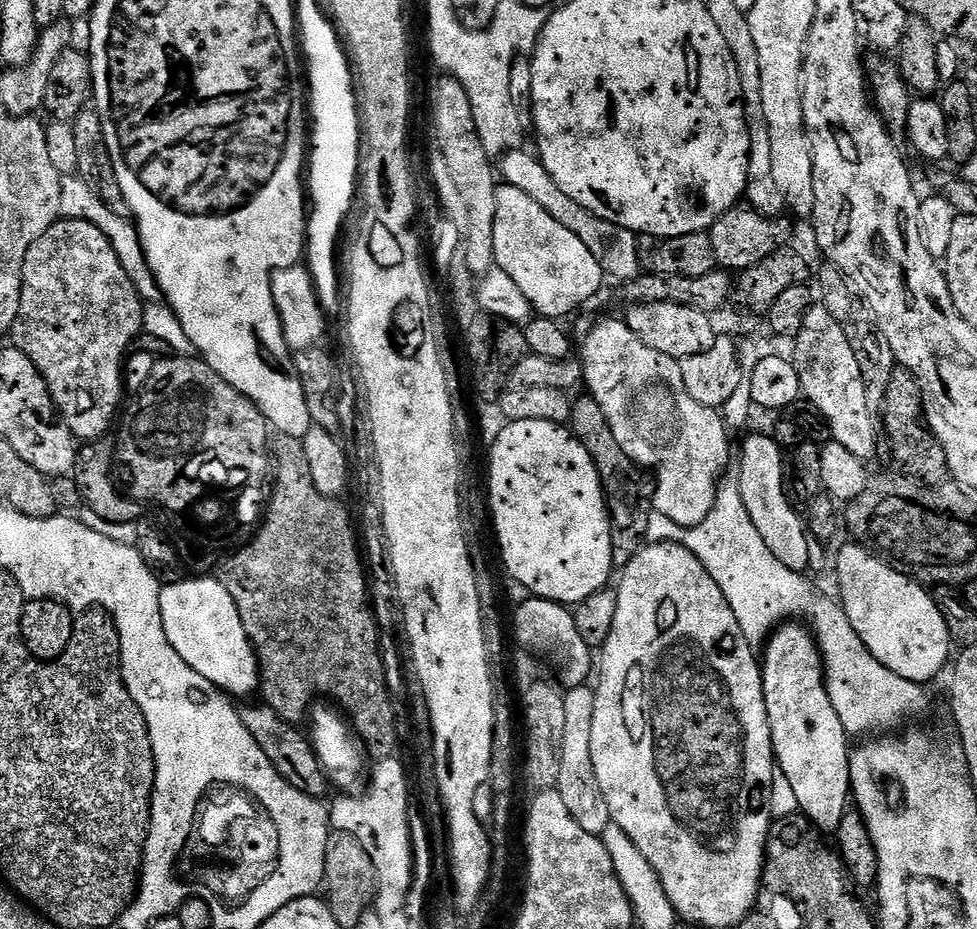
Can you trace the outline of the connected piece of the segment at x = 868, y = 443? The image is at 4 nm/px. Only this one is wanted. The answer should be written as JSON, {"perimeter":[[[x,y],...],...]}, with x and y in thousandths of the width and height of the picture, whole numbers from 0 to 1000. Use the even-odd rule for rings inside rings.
{"perimeter":[[[832,329],[825,338],[821,355],[813,365],[813,371],[815,371],[813,391],[817,398],[822,429],[824,432],[827,429],[843,447],[843,452],[852,464],[851,473],[855,477],[866,480],[866,484],[870,484],[878,494],[892,496],[892,491],[897,487],[899,456],[898,453],[897,456],[893,453],[896,452],[895,445],[886,433],[886,411],[882,411],[882,398],[878,398],[878,385],[874,385],[874,377],[870,374],[862,351],[858,351],[858,342],[854,342],[854,338],[850,338],[850,334],[842,329]]]}

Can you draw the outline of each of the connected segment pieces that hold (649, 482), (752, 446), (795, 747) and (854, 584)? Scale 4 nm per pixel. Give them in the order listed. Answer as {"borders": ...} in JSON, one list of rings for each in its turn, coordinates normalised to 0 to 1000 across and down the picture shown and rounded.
{"borders":[[[[595,426],[595,431],[591,429],[585,436],[583,464],[592,476],[596,476],[596,480],[600,480],[614,511],[622,554],[626,561],[626,610],[637,614],[661,584],[661,562],[665,562],[665,553],[669,550],[671,522],[668,513],[649,498],[637,480],[633,480],[633,471],[628,471],[628,463],[624,454],[620,454],[616,437],[612,437],[606,426]]],[[[789,468],[764,470],[762,479],[757,482],[757,508],[755,507],[757,531],[759,540],[764,540],[764,553],[768,553],[768,562],[772,562],[776,575],[780,575],[780,583],[784,583],[788,596],[792,596],[796,605],[809,609],[809,614],[826,617],[827,606],[831,603],[831,586],[827,582],[829,573],[825,567],[824,557],[820,552],[819,555],[815,552],[816,544],[809,537],[809,531],[802,520],[802,493],[803,488]]],[[[803,670],[787,685],[780,699],[780,734],[790,791],[790,807],[794,811],[797,834],[802,835],[813,849],[816,871],[840,896],[855,897],[858,885],[862,885],[864,877],[870,873],[870,789],[865,786],[862,773],[858,773],[854,756],[850,756],[850,747],[843,733],[843,708],[839,704],[839,696],[835,694],[834,685],[822,671]]],[[[868,583],[857,596],[856,624],[860,628],[858,646],[866,657],[866,665],[870,665],[870,674],[874,674],[878,687],[882,687],[890,704],[895,704],[895,708],[899,708],[899,713],[903,713],[907,721],[919,726],[919,730],[949,737],[950,732],[956,731],[966,718],[971,718],[970,705],[976,702],[976,694],[970,681],[968,665],[964,665],[964,657],[960,657],[953,636],[941,624],[915,614],[896,594],[879,583]]]]}

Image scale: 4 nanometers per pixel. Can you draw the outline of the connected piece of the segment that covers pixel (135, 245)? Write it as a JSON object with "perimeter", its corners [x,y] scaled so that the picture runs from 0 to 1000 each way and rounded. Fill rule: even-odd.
{"perimeter":[[[77,187],[62,193],[60,231],[68,237],[87,237],[100,243],[100,248],[104,248],[104,252],[108,252],[113,265],[117,265],[117,273],[121,273],[121,282],[125,286],[125,291],[129,291],[133,304],[137,304],[143,322],[148,325],[168,323],[168,314],[164,311],[154,291],[138,240],[130,233],[117,230],[117,226],[113,226],[113,222],[108,222],[108,217],[104,217],[104,213],[100,213],[100,209],[96,209],[96,205],[92,205],[92,200],[88,200],[88,196]]]}

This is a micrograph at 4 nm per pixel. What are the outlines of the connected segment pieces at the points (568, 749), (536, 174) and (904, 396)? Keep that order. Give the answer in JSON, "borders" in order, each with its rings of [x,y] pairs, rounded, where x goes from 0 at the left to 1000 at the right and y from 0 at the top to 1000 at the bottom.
{"borders":[[[[605,740],[583,741],[577,745],[579,756],[579,786],[576,791],[574,827],[572,830],[571,851],[579,872],[604,898],[617,901],[618,895],[626,886],[626,877],[620,868],[620,859],[612,846],[608,825],[604,816],[604,781],[608,781],[609,744]]],[[[536,163],[516,165],[510,177],[510,185],[515,197],[526,200],[530,205],[534,205],[534,209],[547,213],[547,217],[551,217],[551,222],[555,222],[555,226],[559,226],[559,230],[563,230],[563,235],[567,235],[567,239],[575,239],[575,243],[579,243],[579,248],[583,248],[583,252],[592,252],[592,256],[596,256],[600,269],[604,269],[604,273],[608,273],[608,278],[612,278],[612,286],[616,286],[619,298],[626,300],[627,297],[628,300],[635,301],[634,304],[642,304],[650,301],[652,297],[656,296],[657,285],[652,251],[646,250],[644,245],[633,243],[628,239],[620,239],[620,235],[612,235],[612,230],[604,230],[604,226],[600,226],[600,222],[592,222],[592,217],[588,217],[588,213],[579,213],[579,209],[575,209],[575,205],[571,205],[567,192],[563,192],[563,187],[559,187],[552,171],[546,165],[544,168],[542,165]]],[[[918,395],[911,407],[911,417],[907,420],[907,428],[903,440],[903,461],[909,464],[909,474],[913,477],[913,487],[928,511],[942,517],[945,521],[965,521],[971,516],[968,484],[954,468],[946,451],[946,428],[942,425],[942,412],[923,395]]]]}

